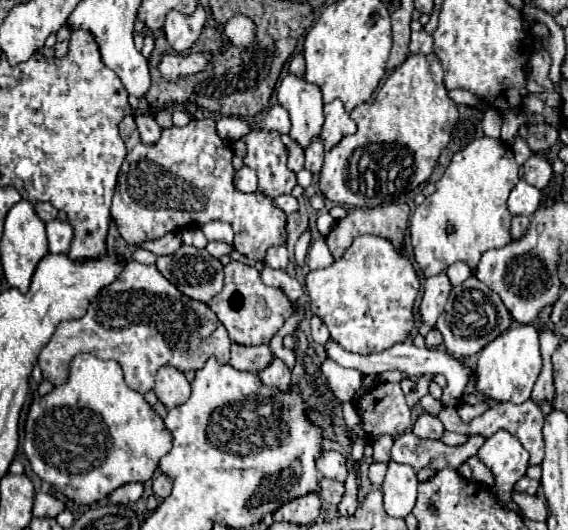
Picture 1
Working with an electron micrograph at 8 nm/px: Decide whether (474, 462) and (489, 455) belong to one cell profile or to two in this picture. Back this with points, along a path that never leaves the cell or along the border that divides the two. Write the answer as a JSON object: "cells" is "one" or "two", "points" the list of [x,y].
{"cells":"two","points":[[477,456],[492,472],[495,481],[493,488]]}

